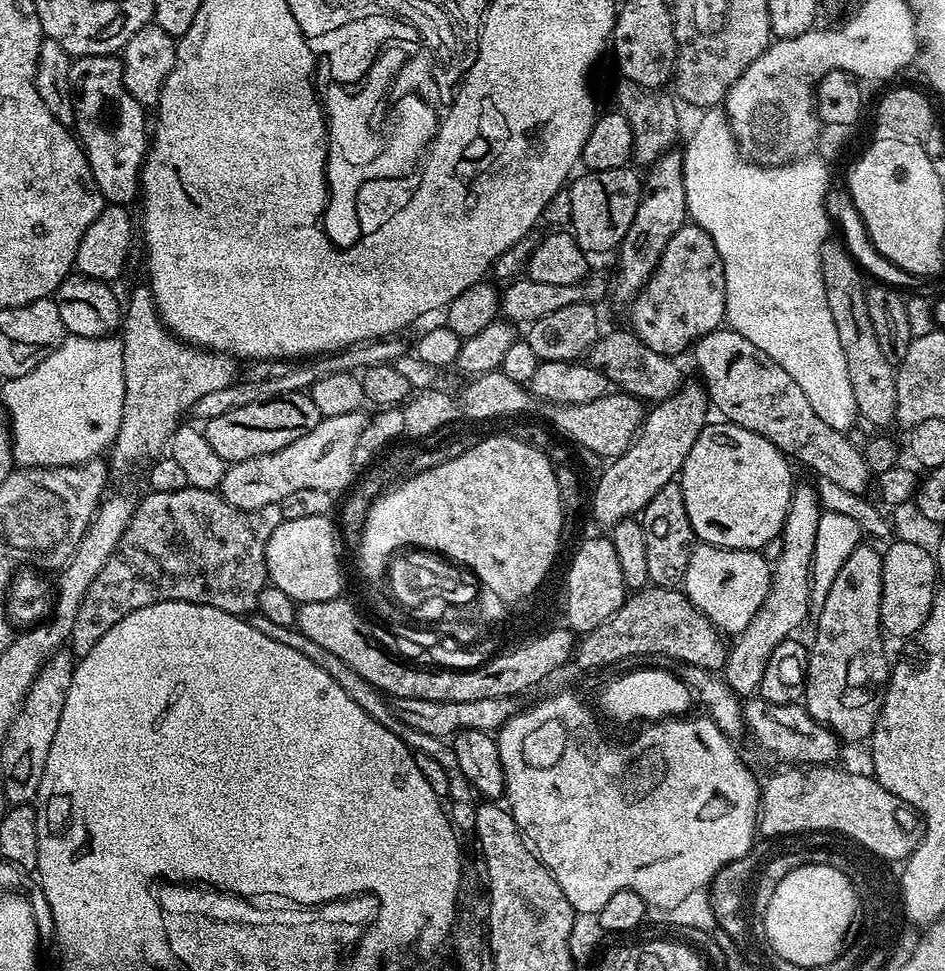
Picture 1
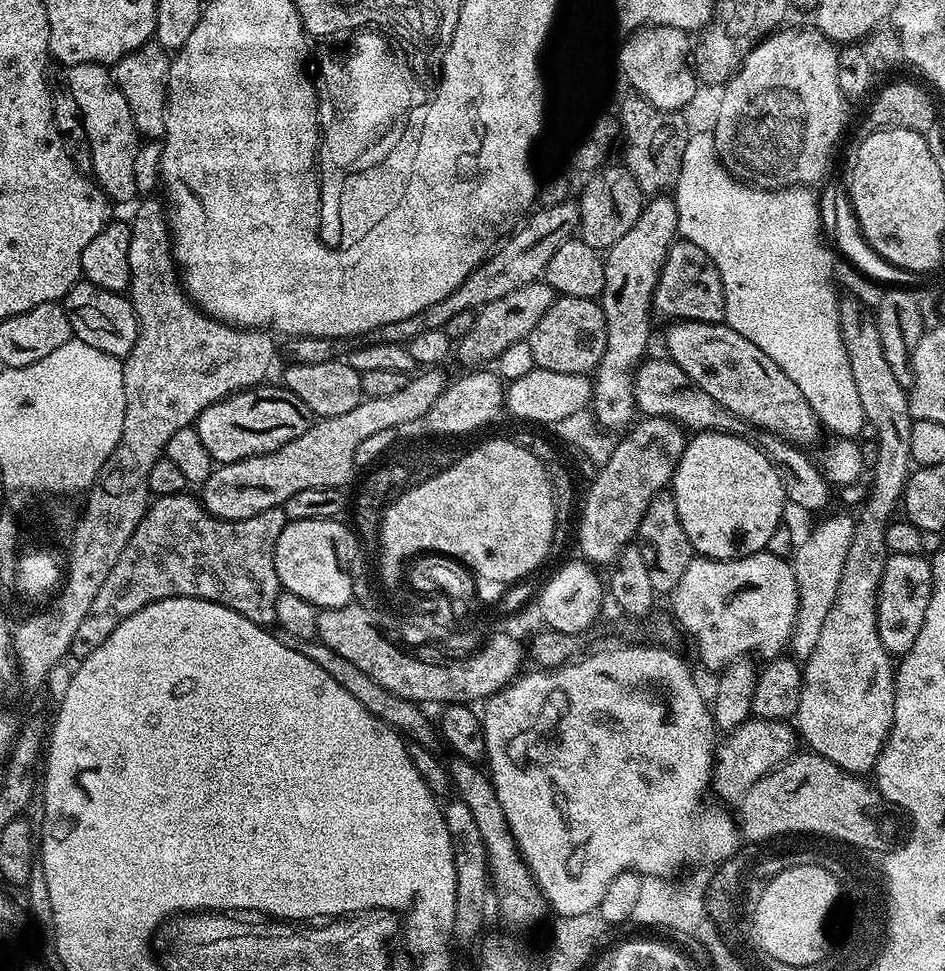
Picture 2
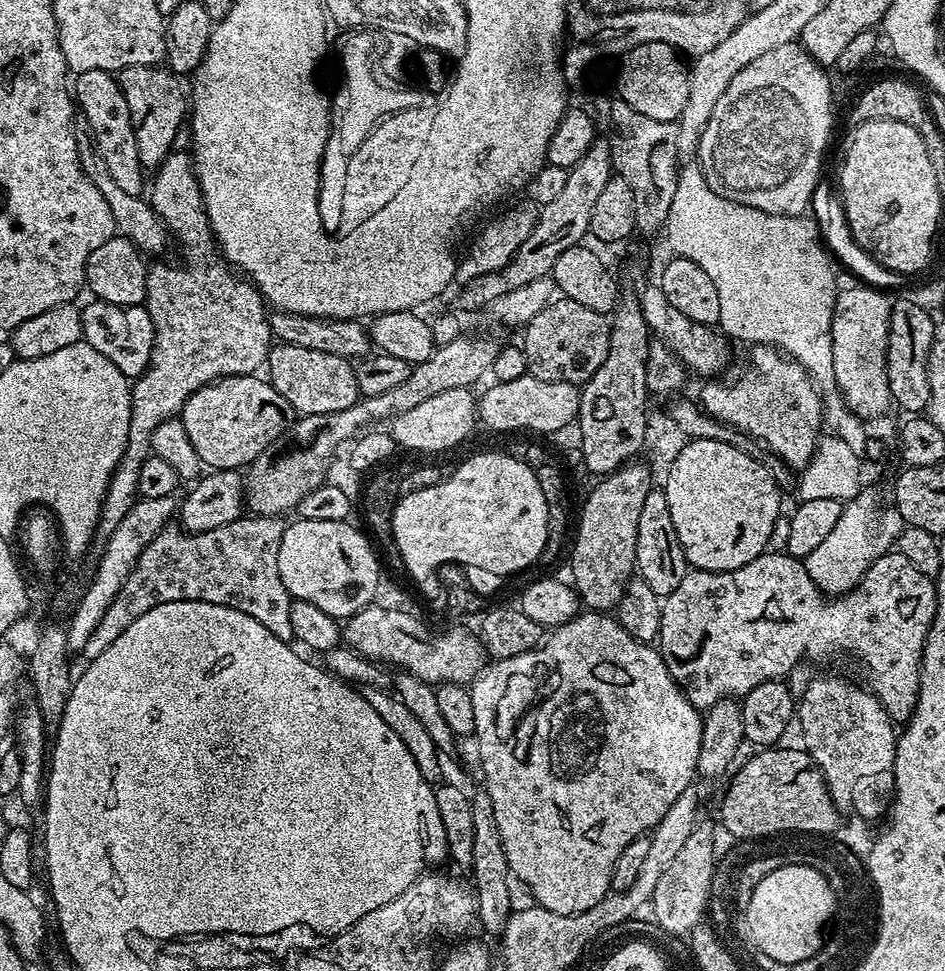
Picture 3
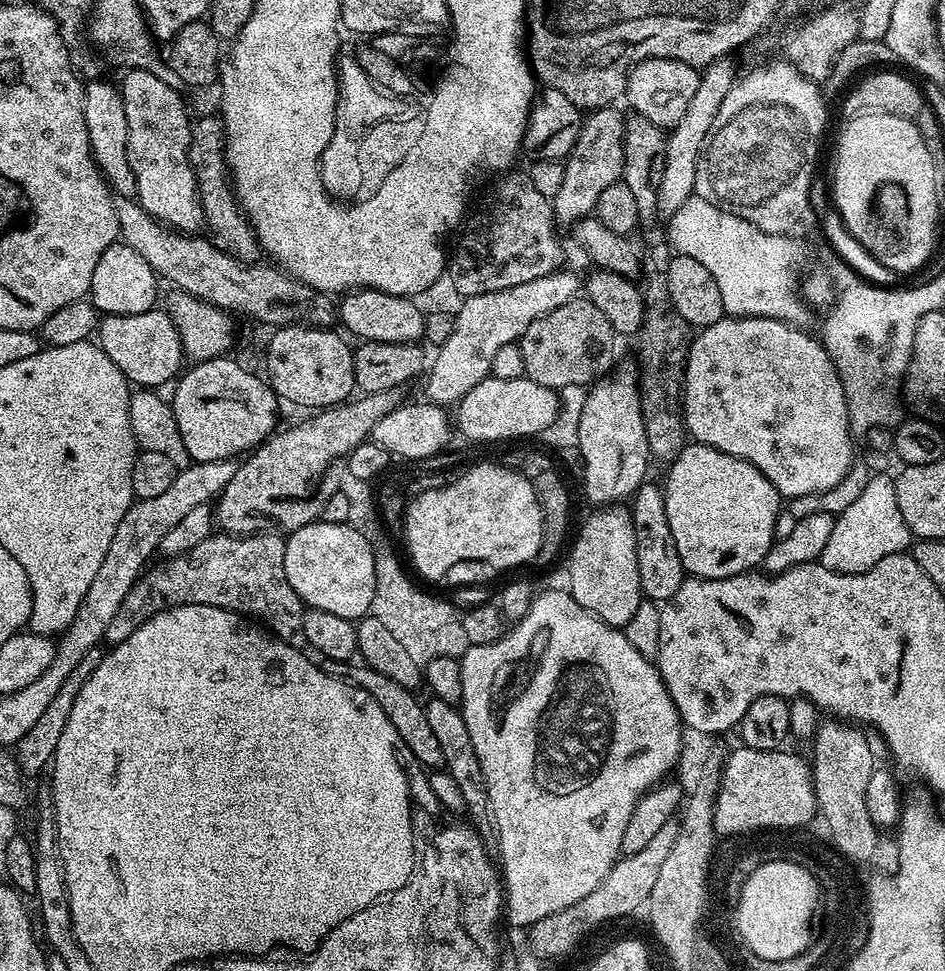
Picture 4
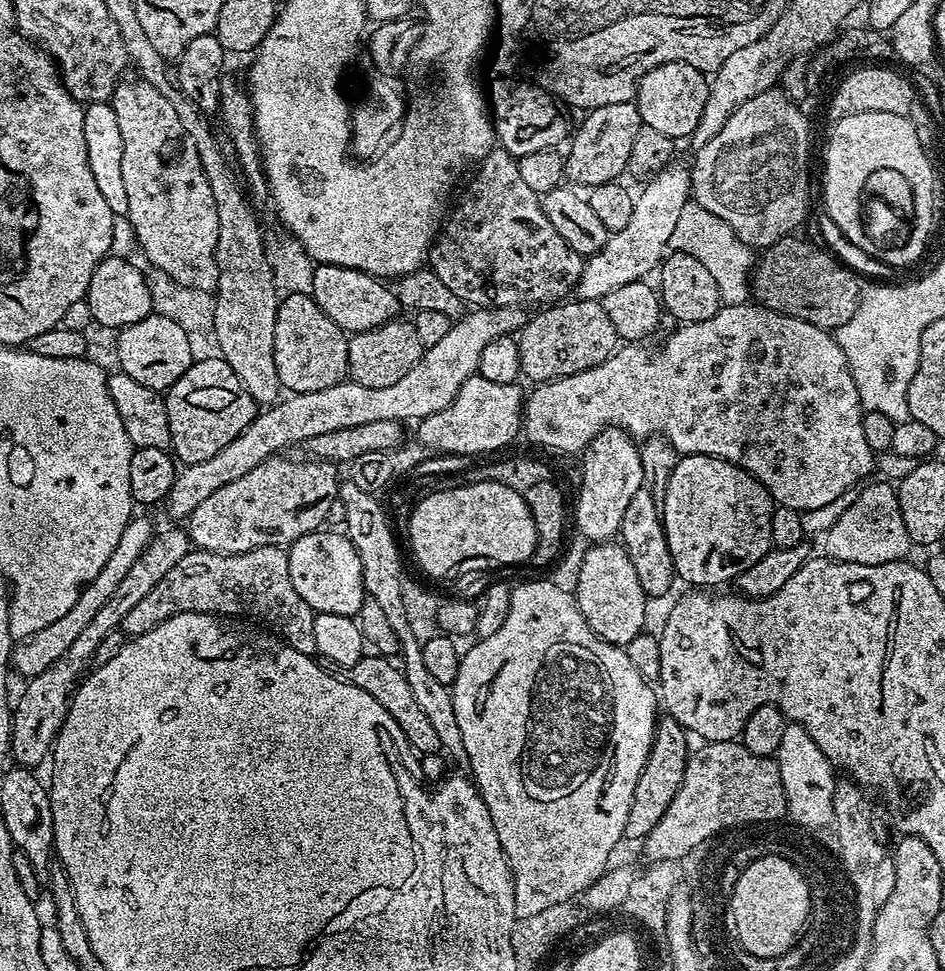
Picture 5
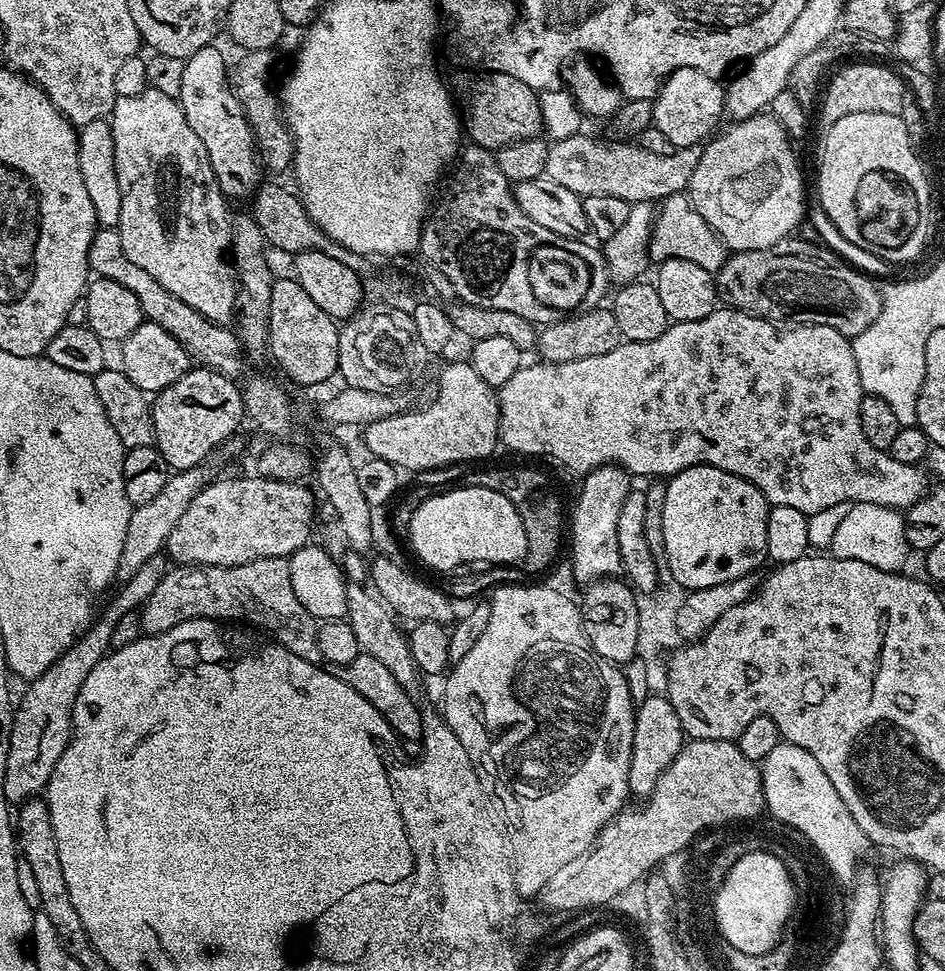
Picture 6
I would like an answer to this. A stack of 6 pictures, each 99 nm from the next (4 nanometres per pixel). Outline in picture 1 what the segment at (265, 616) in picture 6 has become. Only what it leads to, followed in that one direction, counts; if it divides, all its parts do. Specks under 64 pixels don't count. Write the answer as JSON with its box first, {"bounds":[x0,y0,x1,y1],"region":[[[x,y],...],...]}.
{"bounds":[70,487,284,657],"region":[[[189,487],[173,492],[149,491],[147,495],[141,504],[139,501],[135,505],[110,562],[106,562],[98,578],[90,582],[90,590],[86,590],[82,606],[78,606],[78,618],[74,618],[70,641],[71,651],[77,657],[90,654],[90,650],[98,646],[98,638],[105,636],[106,630],[118,626],[126,614],[134,614],[134,610],[142,610],[142,606],[154,606],[158,602],[194,602],[244,618],[257,607],[259,594],[269,583],[264,555],[270,534],[274,534],[284,520],[280,505],[267,504],[247,512],[230,506],[219,491],[207,492]]]}

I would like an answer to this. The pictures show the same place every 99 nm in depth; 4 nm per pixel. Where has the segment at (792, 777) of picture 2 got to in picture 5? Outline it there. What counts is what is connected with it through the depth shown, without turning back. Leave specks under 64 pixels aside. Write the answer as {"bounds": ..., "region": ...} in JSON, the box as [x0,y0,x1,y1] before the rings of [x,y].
{"bounds":[642,740,787,856],"region":[[[713,740],[705,743],[691,753],[686,766],[686,774],[682,778],[682,786],[678,786],[678,794],[674,794],[674,802],[662,814],[662,822],[650,830],[648,837],[642,841],[642,852],[652,852],[652,856],[680,856],[684,848],[693,848],[708,832],[716,832],[716,828],[724,828],[724,824],[736,824],[736,820],[778,819],[787,813],[786,794],[782,790],[782,778],[771,756],[750,754],[742,742],[736,740]]]}

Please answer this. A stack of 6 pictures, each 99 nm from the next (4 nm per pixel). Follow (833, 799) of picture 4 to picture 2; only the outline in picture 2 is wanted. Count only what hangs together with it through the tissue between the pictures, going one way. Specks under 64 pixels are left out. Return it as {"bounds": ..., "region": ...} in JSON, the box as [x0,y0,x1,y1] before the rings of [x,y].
{"bounds":[794,296,914,774],"region":[[[848,296],[839,301],[840,305],[840,333],[842,334],[842,342],[846,346],[846,358],[850,358],[850,374],[854,374],[854,382],[858,385],[858,398],[862,402],[862,410],[864,411],[864,419],[873,428],[874,439],[876,445],[880,448],[878,450],[878,462],[870,470],[872,476],[872,488],[867,489],[864,497],[864,503],[859,509],[860,516],[855,517],[856,525],[854,526],[854,538],[850,542],[850,551],[846,553],[846,566],[842,566],[842,582],[838,584],[838,594],[834,598],[834,606],[830,610],[829,616],[826,618],[826,623],[822,626],[822,635],[818,637],[818,646],[814,649],[814,654],[802,664],[802,671],[804,673],[804,681],[802,682],[802,698],[798,702],[798,710],[794,717],[795,727],[798,729],[799,735],[802,737],[809,749],[815,752],[817,756],[826,758],[830,762],[834,762],[834,766],[838,766],[843,772],[850,772],[853,774],[868,774],[875,769],[876,759],[880,757],[880,752],[884,749],[884,743],[888,741],[888,735],[892,729],[894,722],[894,698],[896,697],[896,673],[894,671],[893,657],[888,653],[886,648],[882,646],[880,635],[878,634],[878,602],[880,601],[880,583],[882,582],[882,574],[886,570],[886,562],[889,558],[888,547],[886,546],[886,530],[888,529],[890,521],[893,519],[894,513],[892,511],[899,509],[902,504],[902,497],[904,495],[904,485],[907,484],[910,473],[913,471],[914,465],[912,462],[912,455],[910,454],[910,426],[912,425],[912,415],[910,414],[910,406],[908,405],[908,393],[900,385],[898,380],[894,378],[893,372],[890,371],[889,364],[886,363],[886,354],[882,354],[882,338],[878,338],[878,330],[876,329],[875,319],[868,318],[864,320],[864,308],[855,300],[854,297]]]}

